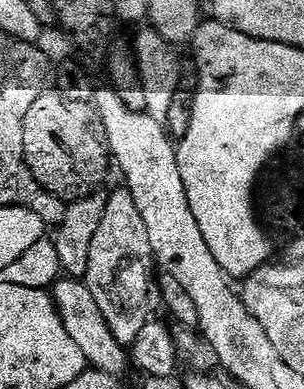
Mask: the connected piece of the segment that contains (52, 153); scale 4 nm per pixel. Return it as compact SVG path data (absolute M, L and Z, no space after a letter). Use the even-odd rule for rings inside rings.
M48 88L30 104L24 121L24 163L39 186L69 204L90 198L105 189L108 165L113 162L106 124L92 102L68 100L59 90Z

